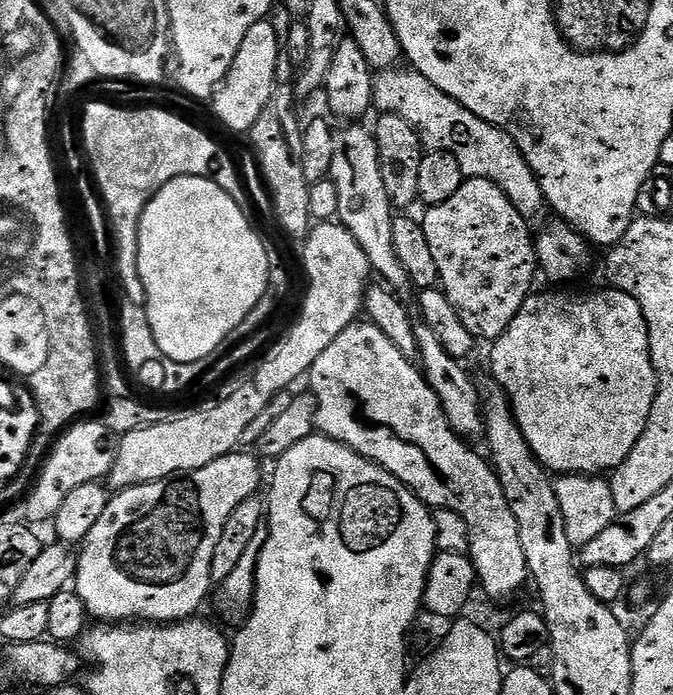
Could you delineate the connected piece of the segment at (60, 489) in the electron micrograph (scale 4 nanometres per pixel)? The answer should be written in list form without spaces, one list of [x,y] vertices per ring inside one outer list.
[[[99,419],[87,420],[73,423],[51,445],[50,451],[39,469],[41,472],[40,477],[36,480],[36,489],[29,494],[28,501],[24,504],[25,517],[23,516],[23,519],[29,525],[40,526],[43,520],[55,521],[58,506],[62,506],[62,502],[66,498],[66,494],[70,494],[70,490],[103,481],[107,477],[108,471],[112,469],[112,463],[116,457],[113,437],[107,426]]]

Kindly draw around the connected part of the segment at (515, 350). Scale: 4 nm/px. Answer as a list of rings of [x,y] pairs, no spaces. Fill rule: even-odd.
[[[605,287],[605,292],[588,292],[585,296],[575,296],[568,290],[552,290],[556,292],[540,292],[529,294],[526,302],[518,310],[514,322],[506,326],[506,330],[491,345],[492,372],[495,383],[504,389],[508,400],[512,403],[512,413],[516,415],[518,426],[532,448],[532,452],[540,459],[541,464],[552,474],[608,474],[617,468],[634,450],[638,438],[642,438],[642,430],[646,430],[646,422],[650,418],[650,410],[656,397],[656,367],[652,364],[650,354],[650,338],[648,323],[642,314],[642,306],[634,302],[630,294],[619,288]]]

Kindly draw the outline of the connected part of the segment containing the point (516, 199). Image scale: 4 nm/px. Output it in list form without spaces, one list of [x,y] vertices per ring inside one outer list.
[[[411,67],[389,68],[387,72],[379,73],[375,77],[375,82],[373,105],[377,109],[380,108],[381,113],[393,112],[406,118],[406,122],[410,122],[410,126],[414,126],[414,130],[420,135],[420,140],[427,151],[454,154],[454,158],[458,158],[458,162],[464,167],[465,177],[474,180],[489,180],[497,184],[506,194],[506,198],[510,198],[510,202],[524,217],[533,218],[532,216],[538,215],[540,211],[545,211],[542,186],[538,182],[534,170],[530,170],[526,158],[503,128],[495,128],[494,125],[487,124],[485,120],[463,108],[454,98],[450,98],[445,92],[438,90],[438,86],[434,86],[434,82],[430,82],[421,72],[415,71]]]

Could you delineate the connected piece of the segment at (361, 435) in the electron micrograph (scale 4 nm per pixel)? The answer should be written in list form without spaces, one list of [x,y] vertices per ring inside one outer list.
[[[357,322],[350,325],[346,330],[342,330],[342,334],[338,334],[338,338],[334,338],[334,342],[330,342],[330,346],[326,346],[326,351],[319,356],[318,362],[314,362],[310,373],[311,380],[310,392],[316,397],[317,429],[332,440],[337,440],[338,443],[353,448],[358,455],[366,457],[367,460],[373,460],[378,466],[382,466],[391,476],[398,478],[398,482],[406,485],[421,502],[428,505],[429,509],[449,508],[454,514],[458,514],[462,518],[462,522],[466,522],[468,527],[468,552],[472,564],[476,568],[479,587],[484,587],[485,594],[492,600],[508,600],[511,596],[518,595],[523,590],[524,583],[526,585],[529,583],[530,577],[526,554],[522,551],[522,538],[518,535],[518,522],[510,510],[510,502],[506,502],[506,494],[502,494],[502,486],[496,477],[496,469],[485,457],[483,460],[474,449],[467,448],[464,445],[467,443],[450,426],[450,422],[444,413],[444,407],[441,406],[440,400],[436,397],[436,391],[425,380],[423,371],[413,361],[406,359],[398,350],[398,346],[394,346],[394,342],[390,342],[390,338],[386,338],[386,334],[382,334],[382,330],[378,330],[378,326],[374,326],[371,322]]]

